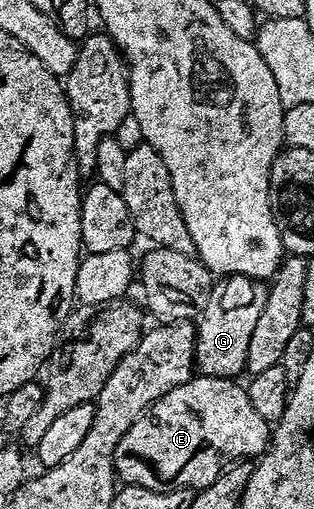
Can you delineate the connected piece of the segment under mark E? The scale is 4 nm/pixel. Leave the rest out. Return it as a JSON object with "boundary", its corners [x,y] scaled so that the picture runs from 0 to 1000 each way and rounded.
{"boundary":[[[618,737],[596,752],[532,768],[373,866],[360,886],[360,927],[376,947],[436,953],[481,967],[529,969],[548,961],[624,965],[656,961],[720,914],[771,902],[815,902],[857,876],[860,829],[841,827],[799,800],[790,762],[736,741]]]}

